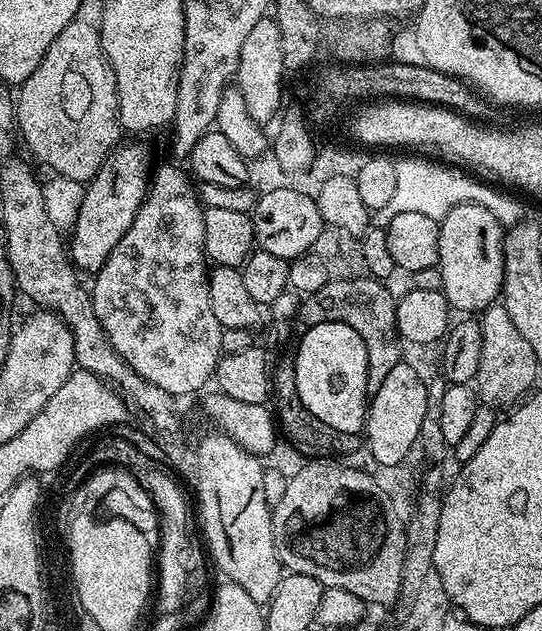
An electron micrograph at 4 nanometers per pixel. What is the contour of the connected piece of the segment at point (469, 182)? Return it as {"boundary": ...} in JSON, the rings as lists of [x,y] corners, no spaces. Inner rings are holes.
{"boundary":[[[426,157],[419,158],[399,158],[395,164],[397,172],[397,192],[389,199],[386,213],[388,215],[397,212],[422,212],[424,216],[433,216],[436,220],[441,220],[457,204],[472,202],[481,204],[481,208],[489,208],[493,216],[497,216],[504,224],[514,224],[520,221],[519,206],[511,198],[506,198],[503,194],[498,194],[494,190],[494,185],[472,176],[459,168],[452,168],[450,165],[440,164],[435,160],[428,160]]]}

